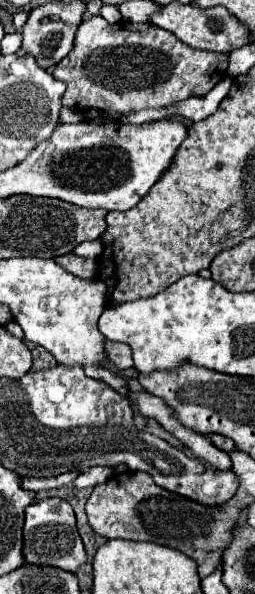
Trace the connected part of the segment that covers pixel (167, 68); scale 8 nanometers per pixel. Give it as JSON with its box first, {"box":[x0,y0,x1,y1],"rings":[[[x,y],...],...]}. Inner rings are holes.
{"box":[54,16,228,114],"rings":[[[100,16],[86,18],[76,32],[76,42],[72,52],[54,66],[54,78],[66,82],[66,92],[62,96],[62,106],[74,110],[100,110],[104,114],[128,114],[136,110],[148,108],[170,108],[178,102],[188,100],[190,96],[204,96],[208,94],[224,76],[226,76],[228,56],[218,52],[206,52],[188,48],[188,44],[180,42],[172,32],[158,28],[154,24],[110,24]]]}

